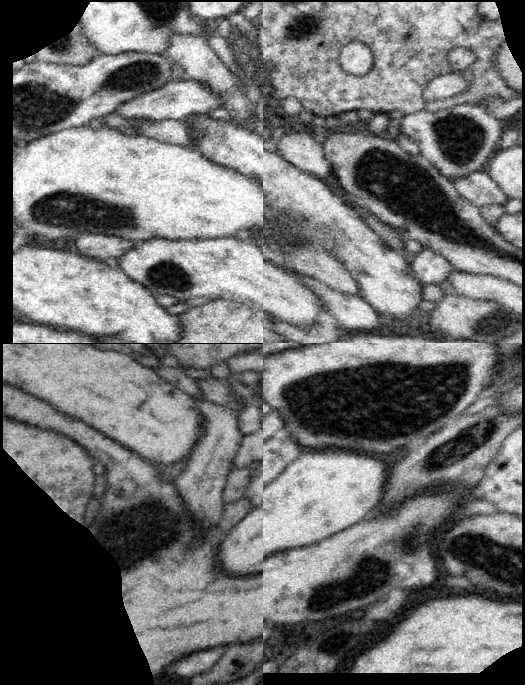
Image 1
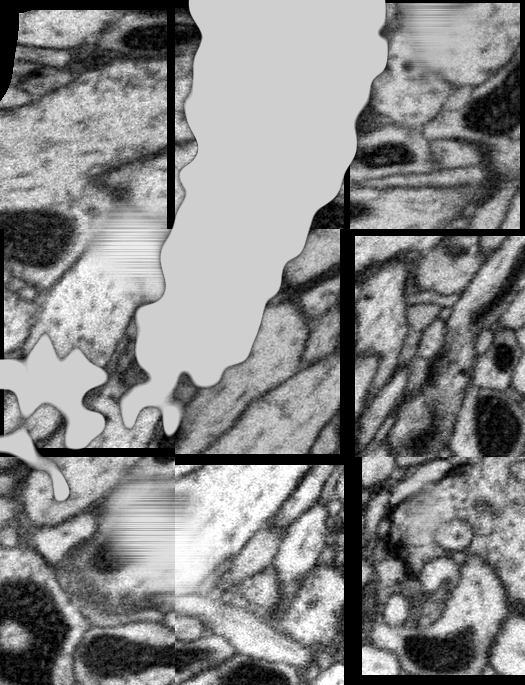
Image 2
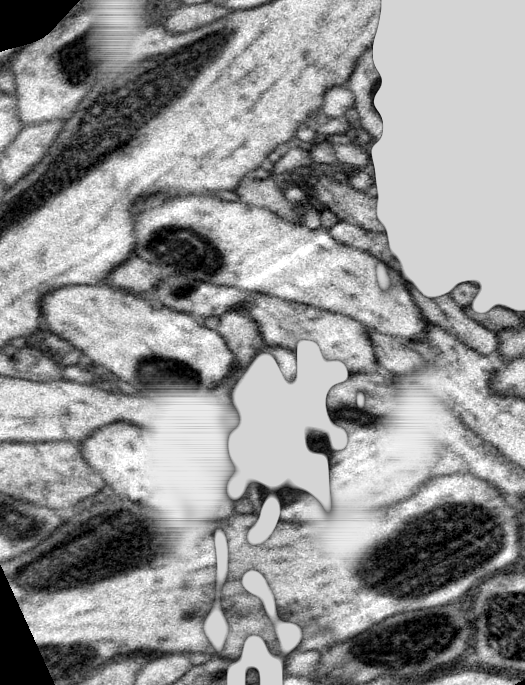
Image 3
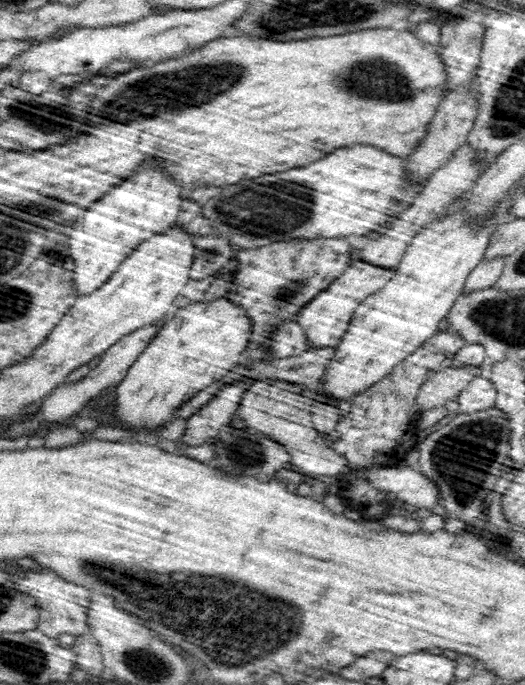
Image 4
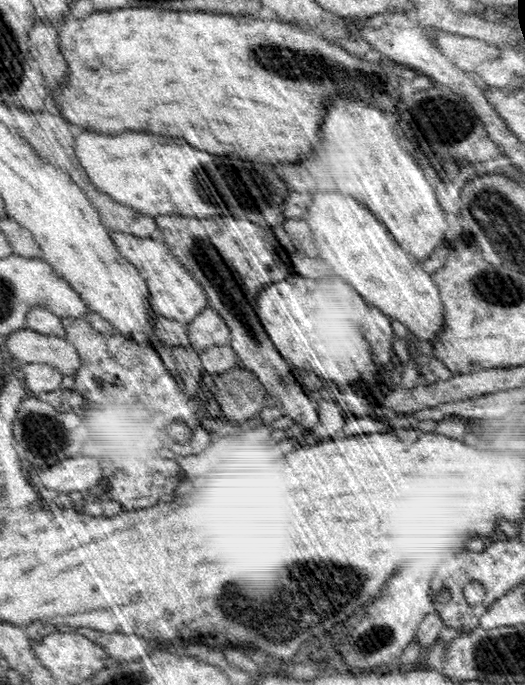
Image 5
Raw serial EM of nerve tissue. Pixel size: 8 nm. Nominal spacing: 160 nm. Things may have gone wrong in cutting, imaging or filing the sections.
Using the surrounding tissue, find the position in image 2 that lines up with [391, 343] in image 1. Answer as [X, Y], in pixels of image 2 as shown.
[320, 266]

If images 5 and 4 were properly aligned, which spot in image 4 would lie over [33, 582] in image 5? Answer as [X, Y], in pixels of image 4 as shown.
[474, 604]

